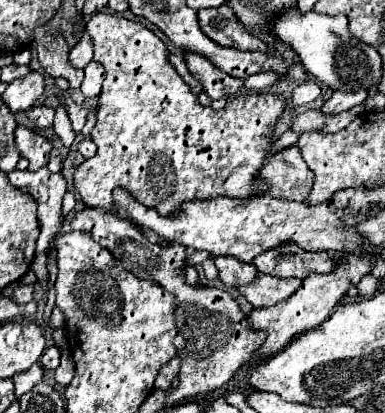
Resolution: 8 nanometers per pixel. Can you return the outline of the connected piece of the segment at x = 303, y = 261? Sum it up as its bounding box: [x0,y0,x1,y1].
[254,247,334,279]

